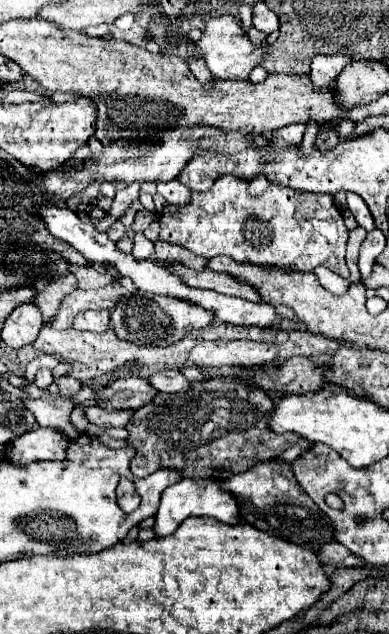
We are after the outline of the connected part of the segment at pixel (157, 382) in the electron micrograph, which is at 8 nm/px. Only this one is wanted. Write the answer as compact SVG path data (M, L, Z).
M162 370L148 378L148 384L158 392L182 392L188 380L178 370Z

